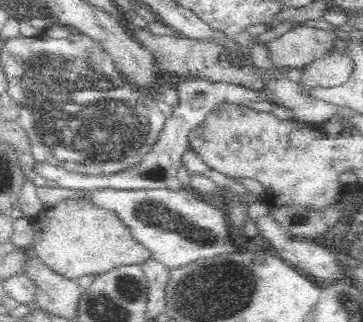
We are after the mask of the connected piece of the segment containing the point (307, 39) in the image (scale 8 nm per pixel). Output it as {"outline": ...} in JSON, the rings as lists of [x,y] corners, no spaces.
{"outline":[[[294,25],[281,37],[265,43],[270,64],[280,68],[301,69],[322,58],[339,34],[305,25]]]}

